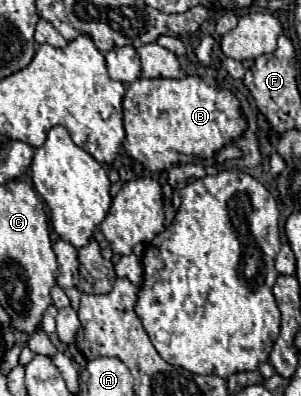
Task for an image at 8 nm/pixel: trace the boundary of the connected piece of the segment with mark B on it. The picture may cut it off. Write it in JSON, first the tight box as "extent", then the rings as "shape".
{"extent":[124,76,246,172],"shape":[[[188,76],[182,80],[166,80],[166,78],[138,78],[134,84],[128,84],[124,94],[124,152],[140,162],[150,172],[168,170],[174,164],[188,164],[198,160],[208,160],[216,154],[226,142],[240,136],[246,128],[240,118],[240,104],[228,90],[212,88],[198,76]]]}

